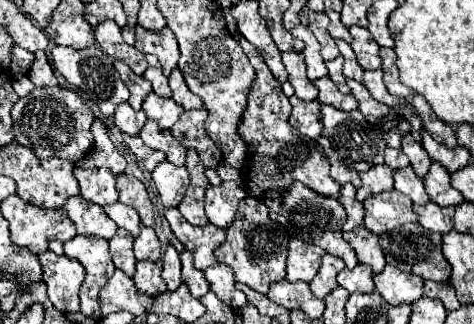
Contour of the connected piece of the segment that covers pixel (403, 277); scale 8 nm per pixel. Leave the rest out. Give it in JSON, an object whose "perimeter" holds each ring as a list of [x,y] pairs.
{"perimeter":[[[385,265],[385,269],[373,277],[375,289],[389,305],[401,305],[401,303],[413,303],[423,297],[423,279],[413,273],[405,273],[401,269],[395,269],[391,265]]]}

